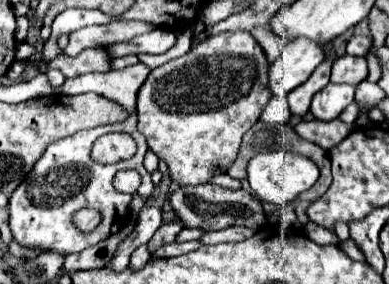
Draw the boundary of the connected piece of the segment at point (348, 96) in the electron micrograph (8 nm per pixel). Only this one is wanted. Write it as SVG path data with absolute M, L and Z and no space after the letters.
M329 83L325 89L321 89L313 97L309 111L319 121L333 121L353 101L353 93L355 93L355 87L351 87L351 85Z

